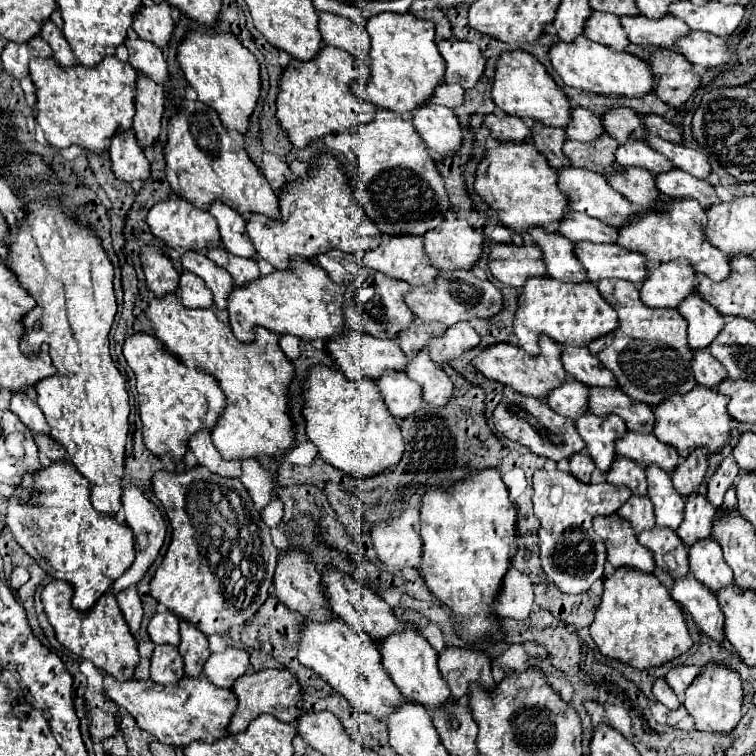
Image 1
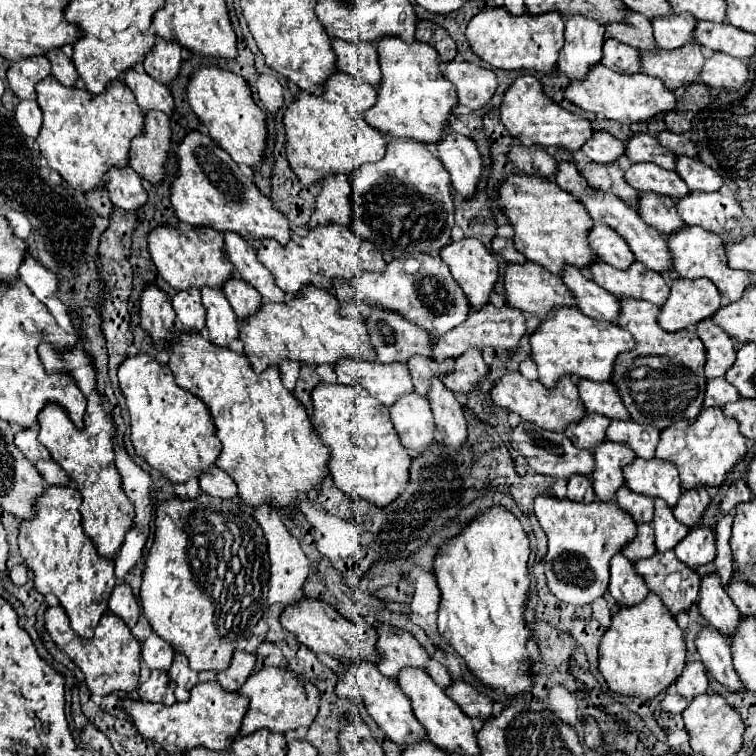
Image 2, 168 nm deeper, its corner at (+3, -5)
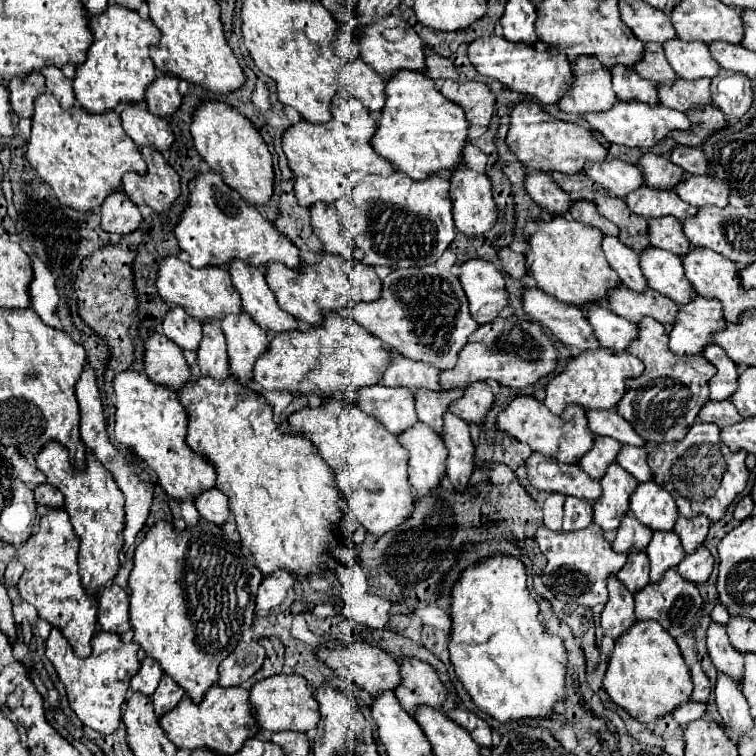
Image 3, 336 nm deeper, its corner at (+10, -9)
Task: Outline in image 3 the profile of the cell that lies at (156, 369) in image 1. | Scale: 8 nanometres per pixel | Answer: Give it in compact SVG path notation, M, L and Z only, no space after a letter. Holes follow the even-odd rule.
M126 369L112 381L116 393L116 439L130 447L150 469L156 471L162 489L176 501L198 497L202 491L212 489L216 471L206 457L192 451L186 443L188 413L178 401L178 393L160 387L146 375Z

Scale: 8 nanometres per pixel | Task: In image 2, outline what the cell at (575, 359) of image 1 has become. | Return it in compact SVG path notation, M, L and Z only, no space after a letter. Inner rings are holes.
M579 381L579 393L583 397L587 413L599 413L607 419L629 419L629 413L613 383L599 385L595 381Z

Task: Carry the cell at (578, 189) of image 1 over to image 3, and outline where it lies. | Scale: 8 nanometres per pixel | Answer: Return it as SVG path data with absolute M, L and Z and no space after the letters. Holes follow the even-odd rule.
M652 245L644 247L640 253L640 269L652 289L670 297L678 305L688 303L692 295L692 285L684 281L682 259L664 249L656 249Z

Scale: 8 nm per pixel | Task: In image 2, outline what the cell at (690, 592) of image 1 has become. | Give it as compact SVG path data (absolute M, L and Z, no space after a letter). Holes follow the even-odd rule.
M711 627L703 629L695 639L695 647L709 675L713 675L729 691L743 691L743 683L731 663L731 647L727 639L719 635L719 631Z

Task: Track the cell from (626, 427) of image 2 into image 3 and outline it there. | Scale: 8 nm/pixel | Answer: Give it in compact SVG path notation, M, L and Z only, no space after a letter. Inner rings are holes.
M620 445L620 457L616 457L616 463L624 467L628 473L636 477L636 481L648 481L652 479L650 467L646 463L648 449L646 447L632 447L632 445Z

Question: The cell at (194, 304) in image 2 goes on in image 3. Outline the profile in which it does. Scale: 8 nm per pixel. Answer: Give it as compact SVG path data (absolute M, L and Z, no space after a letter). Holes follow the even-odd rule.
M172 307L162 323L164 335L172 339L180 349L198 349L202 339L202 325L200 321L192 321L182 307Z

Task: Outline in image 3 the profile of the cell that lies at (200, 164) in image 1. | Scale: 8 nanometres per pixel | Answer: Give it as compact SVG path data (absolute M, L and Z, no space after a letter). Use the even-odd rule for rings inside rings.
M206 171L196 175L188 183L188 201L180 219L174 227L178 245L182 251L188 253L190 265L200 269L206 265L222 265L226 267L230 259L238 257L254 267L266 265L268 261L282 261L284 265L298 269L300 265L300 251L298 247L282 235L268 219L264 219L254 205L248 205L240 193L230 189L224 183L224 177L214 171Z

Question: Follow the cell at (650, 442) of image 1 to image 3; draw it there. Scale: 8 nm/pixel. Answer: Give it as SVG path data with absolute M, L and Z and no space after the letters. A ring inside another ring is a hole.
M654 479L636 487L636 493L632 493L630 511L652 531L670 531L678 517L676 501L672 501L672 495L656 485Z

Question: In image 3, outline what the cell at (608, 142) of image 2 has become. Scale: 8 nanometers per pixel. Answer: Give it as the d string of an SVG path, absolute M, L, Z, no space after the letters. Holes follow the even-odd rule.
M610 153L604 161L594 161L592 165L588 165L584 173L592 177L598 185L606 187L608 193L614 197L624 197L644 183L642 173L636 165L630 165Z

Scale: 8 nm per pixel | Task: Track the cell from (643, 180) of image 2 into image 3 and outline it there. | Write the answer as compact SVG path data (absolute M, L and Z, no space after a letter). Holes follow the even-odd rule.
M642 185L642 189L634 189L632 193L628 193L628 197L624 197L624 201L636 215L642 215L646 219L672 215L684 221L686 217L692 217L698 211L686 201L680 201L680 197L672 189L670 191L652 189L648 185Z

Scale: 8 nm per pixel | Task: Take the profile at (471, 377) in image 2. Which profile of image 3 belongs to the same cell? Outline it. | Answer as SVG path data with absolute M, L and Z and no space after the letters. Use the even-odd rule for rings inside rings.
M476 381L476 385L468 385L464 395L450 405L450 411L468 423L484 423L484 415L494 401L492 389L486 381Z

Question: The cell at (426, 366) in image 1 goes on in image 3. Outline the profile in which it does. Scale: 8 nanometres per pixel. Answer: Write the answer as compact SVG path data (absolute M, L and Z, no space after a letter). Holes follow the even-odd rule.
M444 413L444 429L442 441L448 449L446 473L454 485L454 489L462 491L468 485L470 473L474 469L474 443L470 439L468 423L460 421L454 413Z

